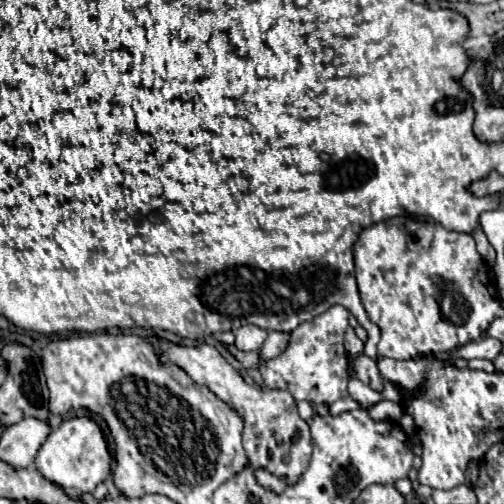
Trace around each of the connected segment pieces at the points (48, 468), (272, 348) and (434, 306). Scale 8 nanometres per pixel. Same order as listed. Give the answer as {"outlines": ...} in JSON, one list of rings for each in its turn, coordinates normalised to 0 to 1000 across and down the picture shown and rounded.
{"outlines":[[[[179,827],[127,831],[123,843],[103,855],[71,907],[71,931],[123,970],[151,970],[159,978],[183,978],[218,938],[218,895],[210,867],[190,835]]],[[[536,657],[532,673],[524,677],[524,688],[516,696],[516,712],[540,712],[552,708],[575,677],[575,661],[560,661],[560,657]]],[[[798,431],[738,446],[714,462],[702,486],[702,522],[718,605],[734,637],[746,641],[758,657],[750,681],[754,708],[817,712],[841,700],[881,708],[905,688],[956,669],[980,633],[972,625],[972,601],[992,601],[976,538],[968,538],[960,514],[948,506],[937,466],[885,458],[877,446],[829,442]]]]}

